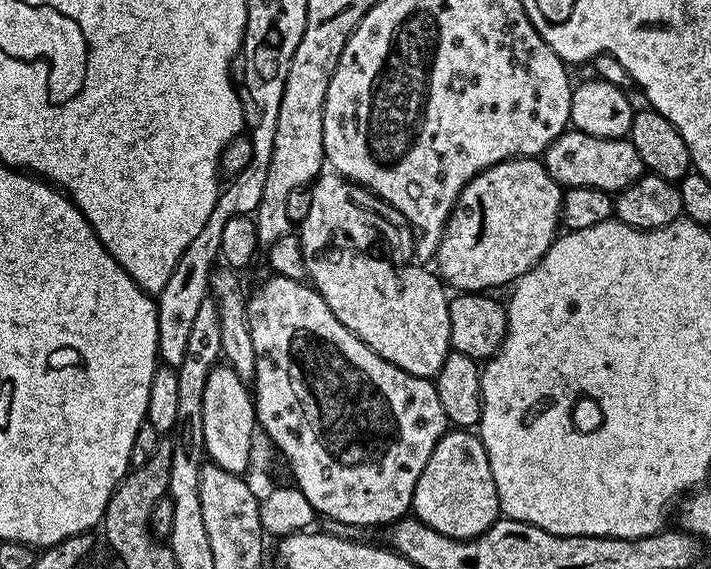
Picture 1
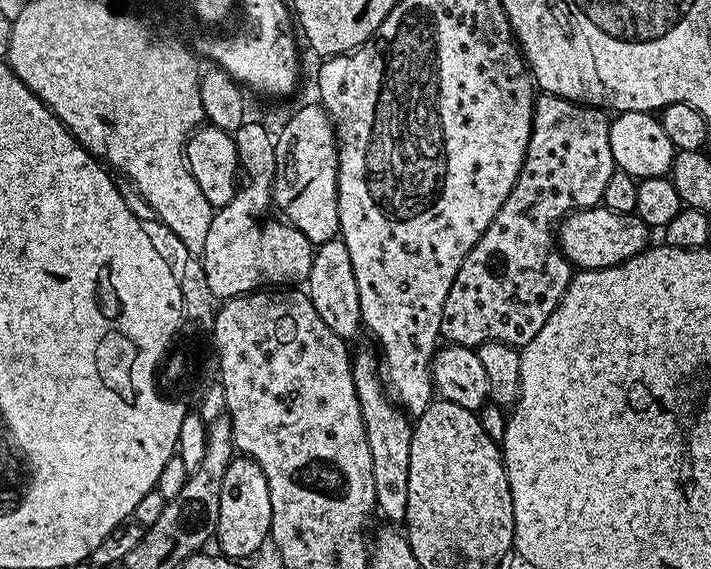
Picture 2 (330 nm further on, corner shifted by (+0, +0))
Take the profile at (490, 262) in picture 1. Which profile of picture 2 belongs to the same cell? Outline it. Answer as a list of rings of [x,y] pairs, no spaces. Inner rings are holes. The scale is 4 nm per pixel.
[[[603,206],[582,208],[564,217],[558,225],[560,253],[577,269],[613,268],[649,247],[650,229],[635,214],[614,214]]]

